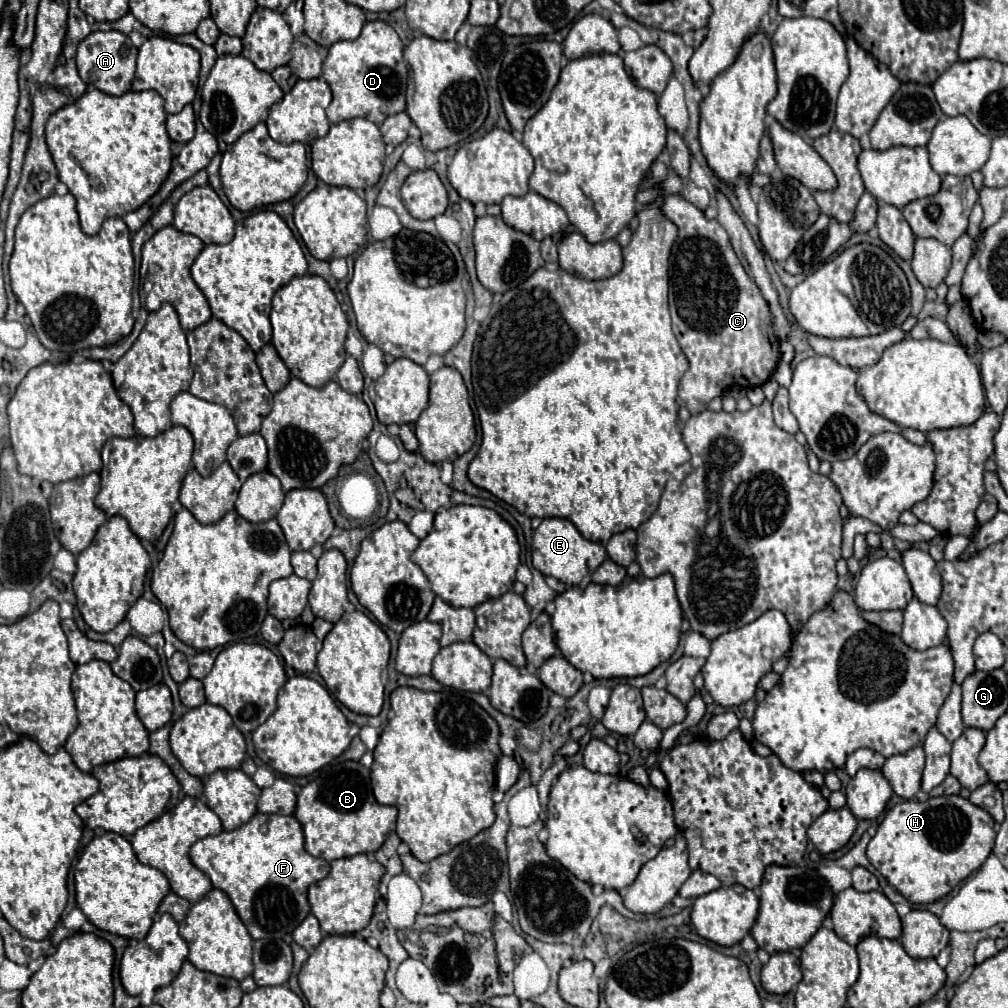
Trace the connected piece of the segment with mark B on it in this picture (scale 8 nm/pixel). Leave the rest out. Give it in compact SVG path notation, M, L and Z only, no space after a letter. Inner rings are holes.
M334 762L318 772L298 794L298 808L294 812L302 824L306 850L326 862L348 858L356 854L376 852L396 822L396 808L376 802L370 786L370 770L360 762Z

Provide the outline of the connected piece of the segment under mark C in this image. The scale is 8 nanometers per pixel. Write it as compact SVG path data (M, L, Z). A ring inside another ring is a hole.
M668 194L662 200L662 214L672 220L678 228L678 238L672 246L670 254L670 314L672 314L672 330L680 342L682 352L690 360L690 368L680 380L678 388L678 406L686 406L690 414L704 412L708 404L720 396L724 388L730 384L738 384L742 388L754 388L764 384L778 366L778 338L772 328L772 316L768 302L760 294L756 282L748 276L744 266L740 264L726 230L718 224L718 220L708 220L702 210L684 200L680 194Z

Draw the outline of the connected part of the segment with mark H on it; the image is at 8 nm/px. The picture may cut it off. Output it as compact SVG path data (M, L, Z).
M940 796L928 798L926 802L906 800L890 808L878 826L876 836L868 844L868 860L870 864L912 904L932 904L946 894L952 892L962 880L966 880L984 860L990 856L994 848L996 832L994 820L984 812L984 808L974 806L970 800L962 796Z

